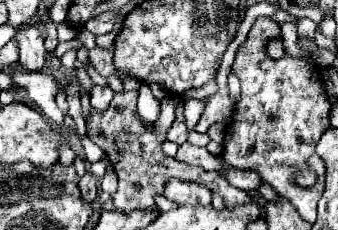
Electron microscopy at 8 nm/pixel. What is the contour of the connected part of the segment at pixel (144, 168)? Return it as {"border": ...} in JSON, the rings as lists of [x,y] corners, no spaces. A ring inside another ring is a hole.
{"border":[[[137,91],[117,93],[105,111],[95,111],[93,107],[89,109],[87,137],[105,151],[105,155],[109,157],[109,161],[119,177],[119,187],[117,187],[117,193],[113,195],[115,207],[123,213],[129,213],[135,209],[141,209],[141,211],[155,209],[153,199],[155,199],[155,195],[163,193],[165,179],[169,179],[169,177],[177,177],[181,181],[193,181],[193,183],[205,185],[209,191],[223,195],[225,207],[249,203],[251,195],[247,191],[241,191],[241,189],[229,185],[229,181],[223,175],[213,175],[209,171],[201,171],[199,167],[189,167],[185,163],[179,163],[173,157],[167,157],[161,151],[161,145],[163,145],[165,135],[171,125],[167,121],[175,121],[175,105],[177,103],[179,103],[179,95],[167,93],[165,99],[161,101],[161,113],[159,113],[157,121],[149,123],[149,127],[145,127],[141,123],[141,119],[137,117]],[[135,187],[139,187],[139,189],[135,189]]]}

